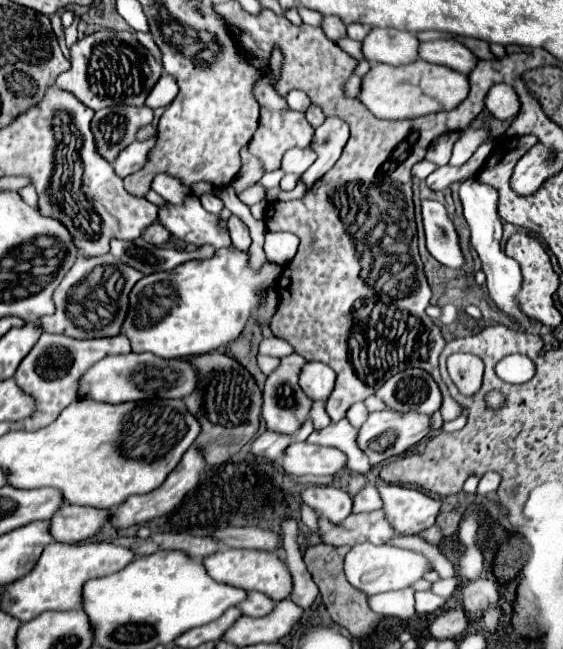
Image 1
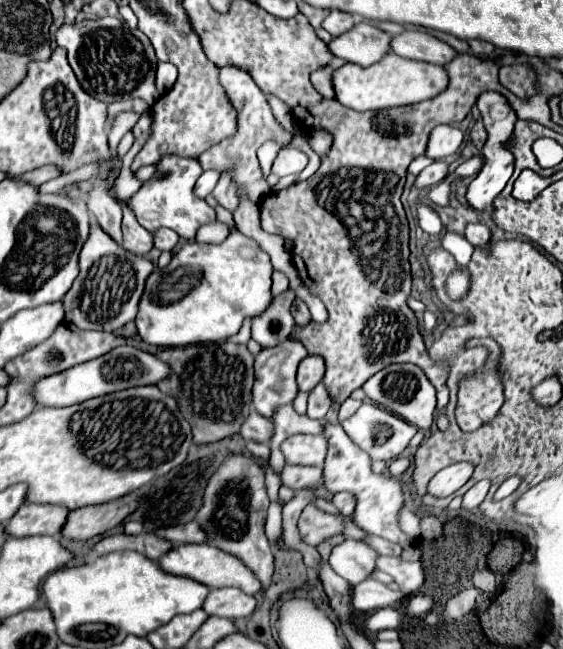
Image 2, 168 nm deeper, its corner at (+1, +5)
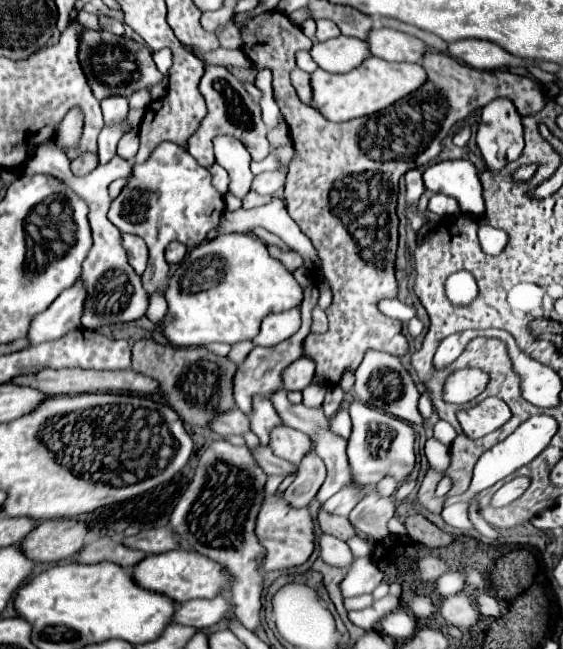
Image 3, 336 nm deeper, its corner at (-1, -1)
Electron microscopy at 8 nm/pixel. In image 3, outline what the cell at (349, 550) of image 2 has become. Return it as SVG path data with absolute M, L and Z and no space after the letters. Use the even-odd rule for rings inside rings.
M323 533L319 539L319 545L321 545L321 559L331 567L349 569L351 563L355 561L355 557L351 555L351 549L347 547L345 541L339 541L339 539Z

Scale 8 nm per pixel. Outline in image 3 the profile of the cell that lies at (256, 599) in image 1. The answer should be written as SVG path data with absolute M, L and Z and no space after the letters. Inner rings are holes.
M225 597L191 599L179 605L179 609L173 615L173 621L181 625L191 625L195 629L207 629L223 621L229 611L231 611L231 603Z

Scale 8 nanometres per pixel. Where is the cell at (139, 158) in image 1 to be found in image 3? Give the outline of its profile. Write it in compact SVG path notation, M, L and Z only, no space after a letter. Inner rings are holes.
M125 133L119 141L119 147L117 147L117 155L121 155L123 159L131 161L135 157L139 149L139 139L137 139L137 133Z

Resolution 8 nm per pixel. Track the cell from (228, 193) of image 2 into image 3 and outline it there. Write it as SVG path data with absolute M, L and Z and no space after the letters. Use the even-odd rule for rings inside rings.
M219 137L213 139L215 145L215 161L229 173L229 191L235 197L245 197L253 183L253 173L249 169L251 155L243 147L241 141L233 137Z

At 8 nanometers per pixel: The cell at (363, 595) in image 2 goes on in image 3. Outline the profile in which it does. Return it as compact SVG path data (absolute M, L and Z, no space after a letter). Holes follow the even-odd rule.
M361 595L361 597L353 597L353 599L345 599L345 607L347 611L357 611L357 609L365 609L373 603L371 595Z

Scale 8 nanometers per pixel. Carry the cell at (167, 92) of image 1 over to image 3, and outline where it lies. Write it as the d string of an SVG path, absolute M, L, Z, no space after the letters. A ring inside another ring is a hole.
M161 49L161 51L157 51L157 53L153 55L153 59L155 59L157 69L159 69L165 77L169 77L169 69L171 69L171 51L169 51L169 49Z

